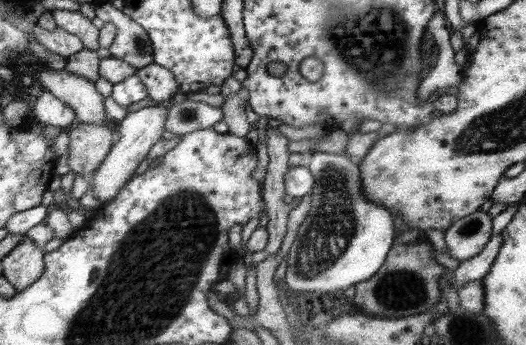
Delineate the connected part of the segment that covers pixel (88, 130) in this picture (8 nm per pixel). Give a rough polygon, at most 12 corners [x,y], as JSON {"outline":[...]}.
{"outline":[[112,127],[66,133],[70,171],[89,178],[117,138]]}

